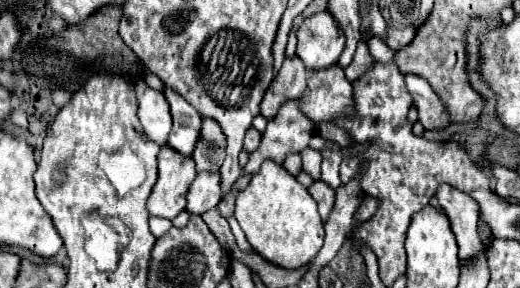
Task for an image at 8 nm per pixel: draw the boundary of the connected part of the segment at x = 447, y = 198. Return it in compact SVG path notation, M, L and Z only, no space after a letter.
M450 185L438 187L436 201L452 223L452 231L458 241L458 257L466 259L478 253L482 249L482 241L476 231L476 223L480 217L478 201L474 201L460 189L450 189Z

